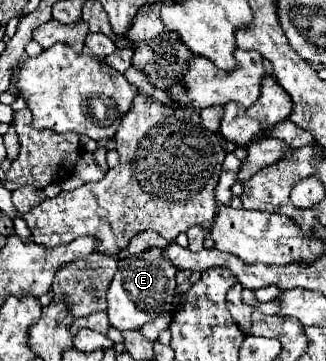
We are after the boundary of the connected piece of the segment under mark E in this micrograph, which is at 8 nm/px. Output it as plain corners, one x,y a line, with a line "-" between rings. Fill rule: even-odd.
153,247
139,255
131,255
127,259
121,259
119,269
107,293
109,323
117,327
119,331
141,329
145,323
153,321
155,317
169,313
173,293
175,293
175,273
177,273
177,267
173,267
169,259
161,255
159,247

